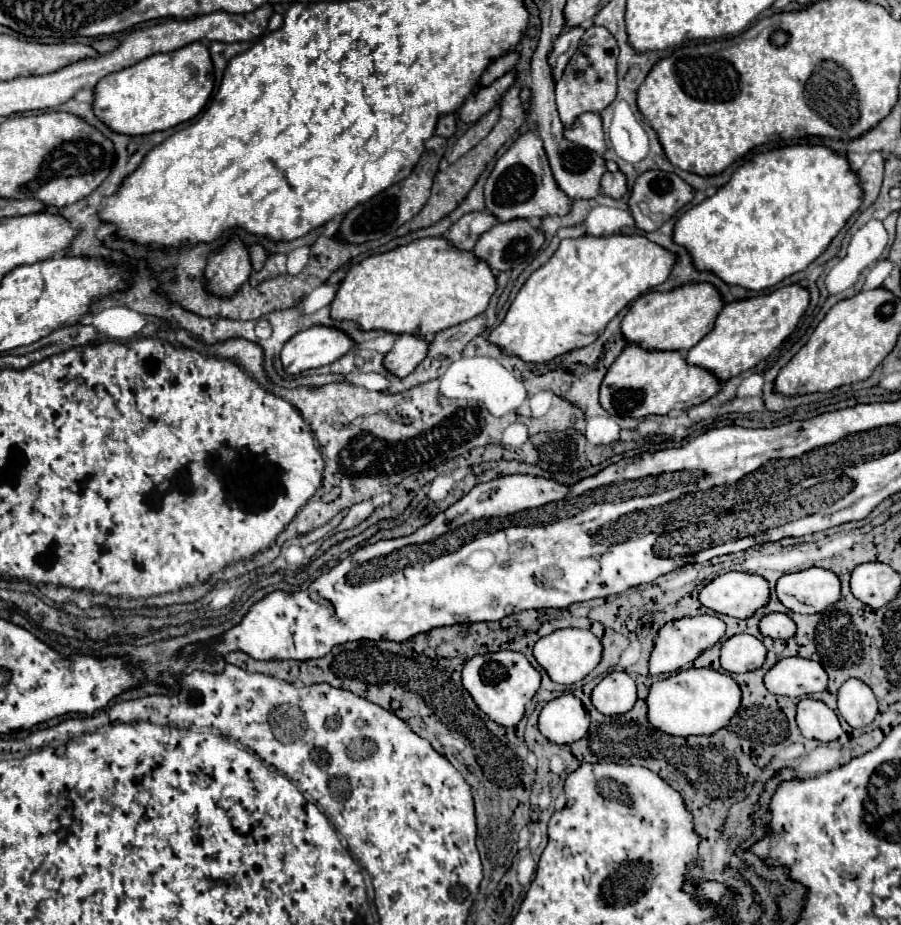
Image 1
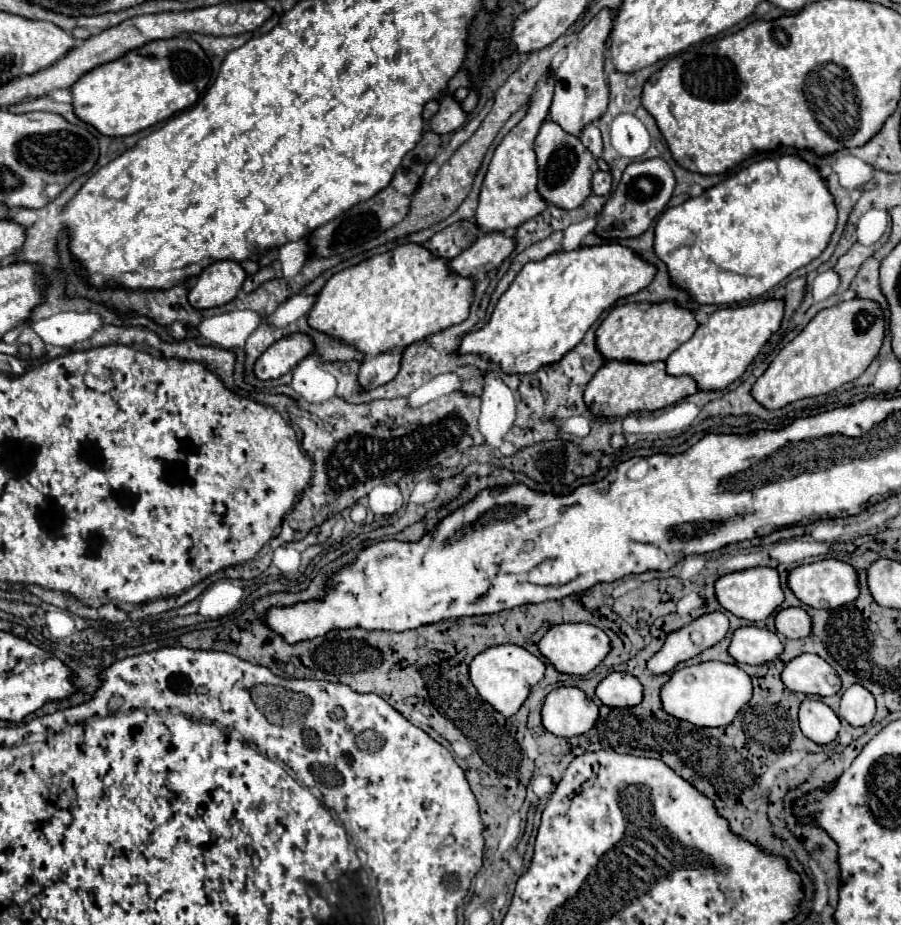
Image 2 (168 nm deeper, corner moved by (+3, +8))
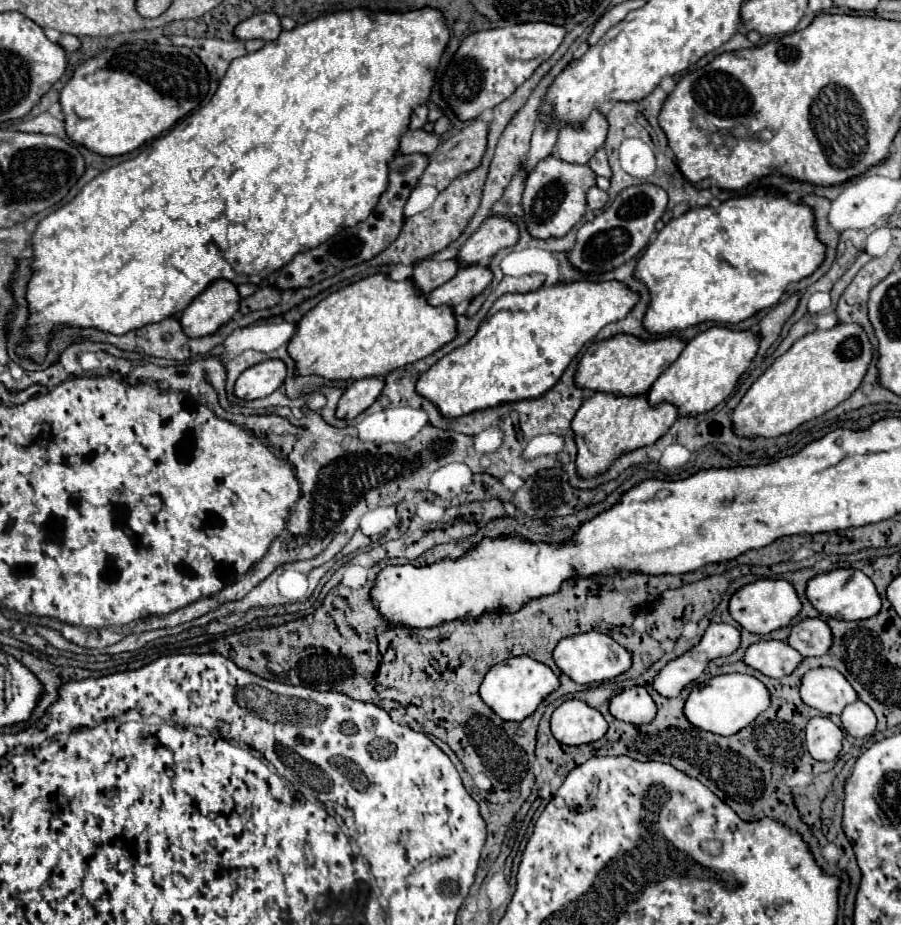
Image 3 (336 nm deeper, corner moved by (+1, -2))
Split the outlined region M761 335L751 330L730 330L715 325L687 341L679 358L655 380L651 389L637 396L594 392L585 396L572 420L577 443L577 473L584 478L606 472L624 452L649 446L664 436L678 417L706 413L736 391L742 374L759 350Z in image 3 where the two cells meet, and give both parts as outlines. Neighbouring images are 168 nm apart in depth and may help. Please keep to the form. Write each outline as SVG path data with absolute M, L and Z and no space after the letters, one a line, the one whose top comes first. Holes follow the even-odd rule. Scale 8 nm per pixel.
M715 325L705 332L687 341L687 346L679 358L655 380L651 389L649 389L649 403L659 404L660 402L672 402L679 410L678 417L698 415L706 413L715 408L718 404L722 404L730 395L736 391L737 383L740 381L742 374L748 370L755 355L759 350L761 343L761 335L751 330L730 330L726 325Z
M594 392L585 396L572 420L574 441L577 443L577 473L584 478L606 472L611 463L624 452L649 446L664 436L679 415L672 402L649 403L649 392L637 396L622 396L609 392Z

